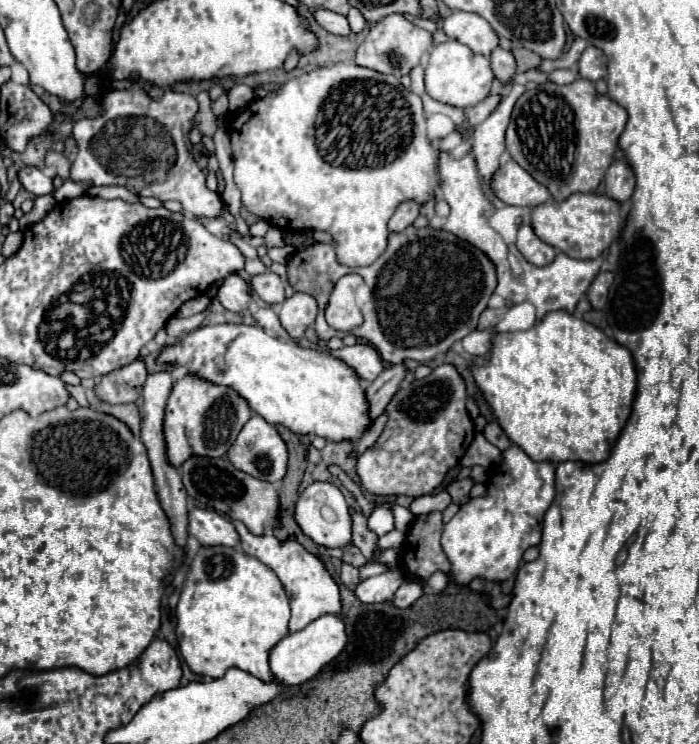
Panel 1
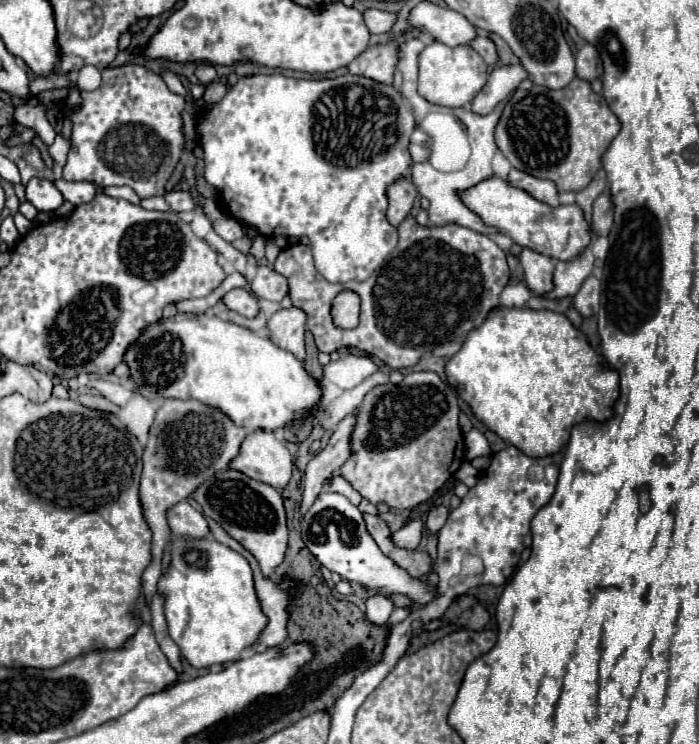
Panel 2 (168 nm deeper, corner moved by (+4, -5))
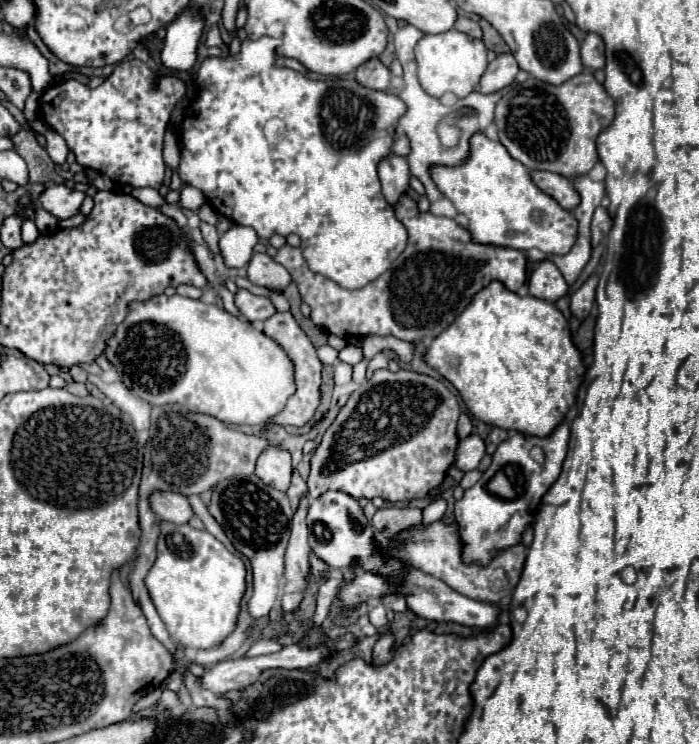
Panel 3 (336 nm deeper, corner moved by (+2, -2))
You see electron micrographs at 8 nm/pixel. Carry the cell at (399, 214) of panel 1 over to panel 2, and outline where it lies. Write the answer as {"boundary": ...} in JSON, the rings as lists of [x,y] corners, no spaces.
{"boundary":[[[399,177],[395,183],[391,183],[387,187],[387,199],[389,199],[387,221],[391,225],[397,227],[409,215],[415,195],[417,195],[417,191],[409,177]]]}

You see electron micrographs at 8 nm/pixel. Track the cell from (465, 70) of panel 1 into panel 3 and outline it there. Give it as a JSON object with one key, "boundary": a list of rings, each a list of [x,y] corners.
{"boundary":[[[449,30],[449,32],[437,34],[437,36],[429,36],[429,34],[423,36],[417,42],[415,56],[417,56],[417,66],[419,66],[419,72],[417,72],[419,84],[427,94],[431,94],[435,98],[441,98],[447,92],[455,94],[457,98],[465,98],[467,94],[477,90],[479,80],[487,68],[485,44],[481,40],[473,40],[457,30]]]}

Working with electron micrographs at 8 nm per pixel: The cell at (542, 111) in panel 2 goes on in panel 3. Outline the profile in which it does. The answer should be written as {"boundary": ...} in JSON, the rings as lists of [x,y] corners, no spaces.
{"boundary":[[[581,72],[559,86],[541,82],[537,78],[529,78],[523,84],[515,82],[507,88],[505,96],[499,100],[495,108],[499,142],[507,148],[511,158],[519,160],[529,170],[549,170],[565,178],[583,176],[595,166],[595,162],[599,160],[597,148],[595,148],[597,136],[613,122],[613,116],[615,116],[613,100],[591,72]]]}

